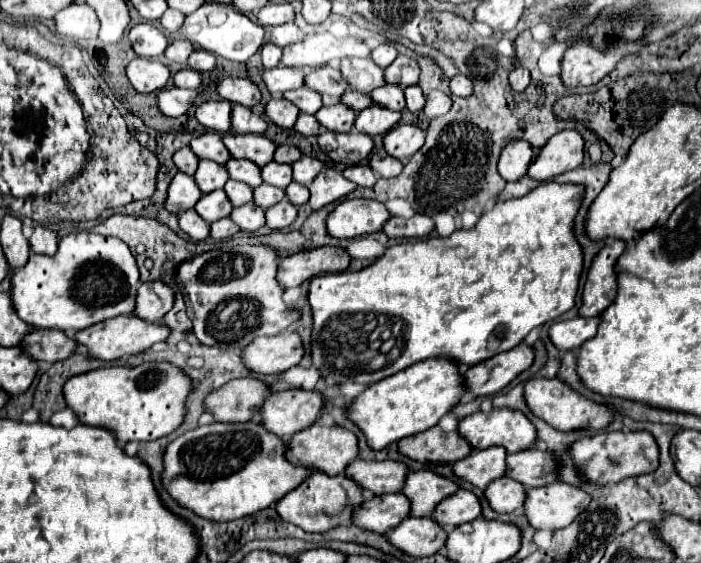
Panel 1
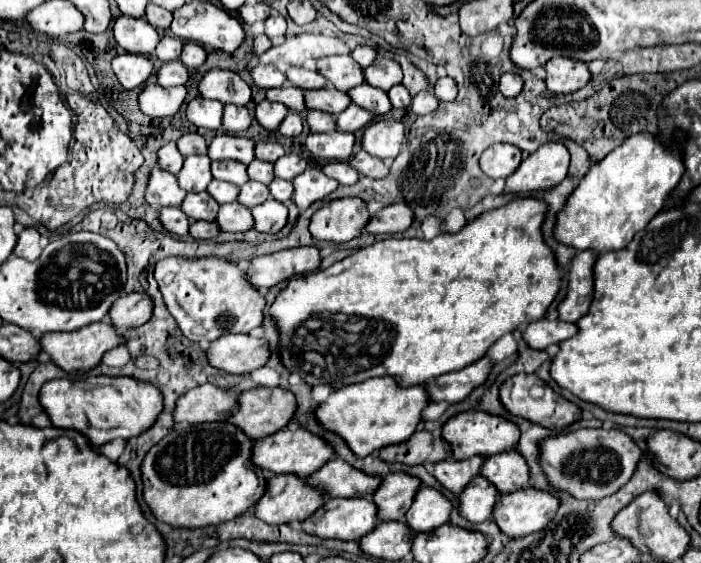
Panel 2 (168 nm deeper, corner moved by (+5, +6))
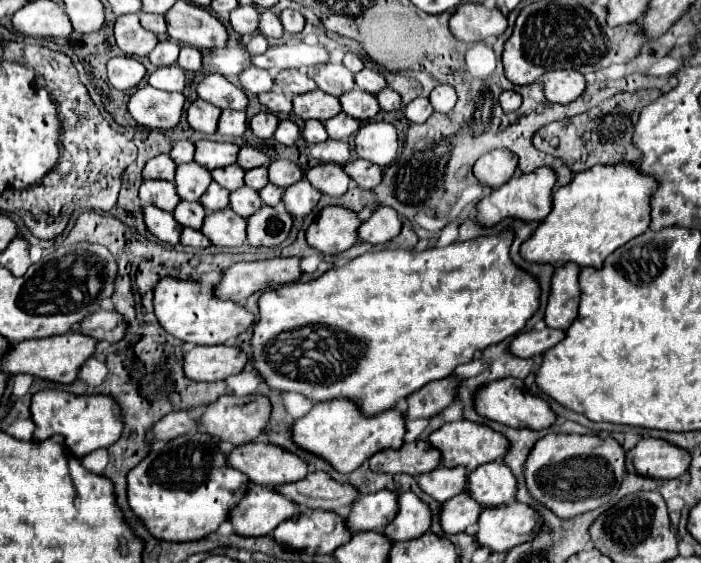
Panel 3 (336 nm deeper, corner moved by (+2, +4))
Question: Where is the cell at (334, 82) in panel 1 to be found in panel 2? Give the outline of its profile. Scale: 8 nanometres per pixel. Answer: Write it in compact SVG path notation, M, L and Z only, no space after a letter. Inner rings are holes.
M292 66L288 72L286 72L286 78L302 88L302 90L316 90L316 88L326 88L328 82L326 78L318 72L318 70L306 70L302 66Z

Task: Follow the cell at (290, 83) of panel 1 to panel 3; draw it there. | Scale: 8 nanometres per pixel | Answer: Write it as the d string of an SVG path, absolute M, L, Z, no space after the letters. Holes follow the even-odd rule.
M247 68L239 74L239 82L241 82L241 88L247 92L247 94L263 94L263 92L269 92L273 88L273 78L267 70L261 70L261 68Z

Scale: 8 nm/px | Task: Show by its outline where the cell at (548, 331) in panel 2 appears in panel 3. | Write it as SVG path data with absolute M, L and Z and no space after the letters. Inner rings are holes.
M551 328L521 332L511 340L509 352L517 358L533 358L537 354L543 354L547 348L553 348L559 340L563 340L563 336L565 336L563 330Z

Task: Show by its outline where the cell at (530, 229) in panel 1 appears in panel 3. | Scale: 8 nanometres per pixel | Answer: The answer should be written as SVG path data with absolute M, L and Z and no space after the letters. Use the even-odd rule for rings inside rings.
M503 230L497 236L481 236L469 242L459 242L459 244L449 244L445 248L427 248L425 252L415 252L415 250L383 250L383 252L367 252L355 260L349 260L341 268L331 268L323 276L311 282L291 282L283 284L275 290L267 290L261 294L257 300L259 306L259 322L253 326L253 336L251 336L251 364L257 370L257 374L267 382L269 388L279 390L279 392L299 392L305 398L313 402L323 402L321 398L335 400L335 398L347 398L357 404L357 408L365 416L375 416L385 410L391 410L399 400L407 398L411 392L423 388L423 384L431 380L441 380L447 378L451 370L455 370L459 364L471 362L475 352L481 352L483 348L497 344L509 336L515 336L517 332L523 330L525 322L535 314L539 308L539 284L535 282L533 276L527 272L519 270L511 258L509 258L509 246L513 242L511 230Z

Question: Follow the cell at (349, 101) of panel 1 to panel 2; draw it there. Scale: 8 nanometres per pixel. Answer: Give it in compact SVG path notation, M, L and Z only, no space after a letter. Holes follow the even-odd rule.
M332 86L320 88L320 90L310 90L304 94L304 100L306 100L308 110L324 110L324 112L330 112L334 116L352 104L352 100L346 92L334 90Z

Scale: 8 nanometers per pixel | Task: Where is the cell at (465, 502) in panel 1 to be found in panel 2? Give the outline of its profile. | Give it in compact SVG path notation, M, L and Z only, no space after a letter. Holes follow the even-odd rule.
M422 486L414 498L412 508L406 514L406 522L414 532L436 530L436 526L450 522L452 508L454 506L450 498L438 490L432 490L430 486Z

